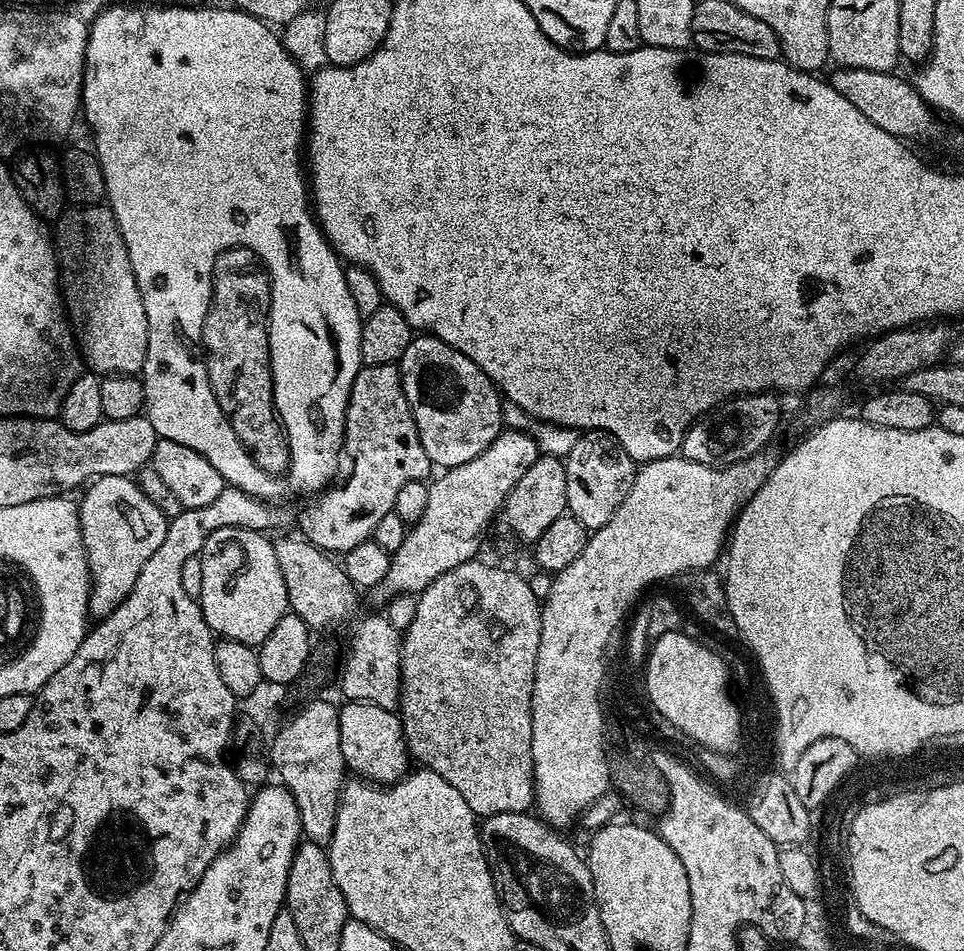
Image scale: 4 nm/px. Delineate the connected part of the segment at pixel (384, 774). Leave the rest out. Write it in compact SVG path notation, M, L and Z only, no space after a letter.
M363 700L345 703L340 708L342 758L347 771L374 784L385 786L409 775L410 753L404 740L400 717L393 709L365 704Z

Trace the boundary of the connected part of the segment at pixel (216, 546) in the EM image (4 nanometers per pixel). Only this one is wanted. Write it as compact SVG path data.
M245 528L214 530L199 554L202 562L200 609L217 637L259 646L270 638L278 618L289 611L286 582L275 558L275 546L263 532Z

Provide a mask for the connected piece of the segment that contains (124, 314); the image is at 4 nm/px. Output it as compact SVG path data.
M76 206L71 210L65 211L55 225L54 247L62 277L62 299L71 319L80 323L78 344L83 359L97 374L143 373L148 345L146 306L118 222L107 206Z

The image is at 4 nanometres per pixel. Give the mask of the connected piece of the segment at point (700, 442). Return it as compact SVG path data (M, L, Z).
M750 392L747 396L733 396L723 404L712 409L707 416L701 416L688 427L684 434L684 447L682 455L690 462L710 464L713 466L727 466L750 458L756 452L765 451L780 424L780 400L779 395L772 392Z

